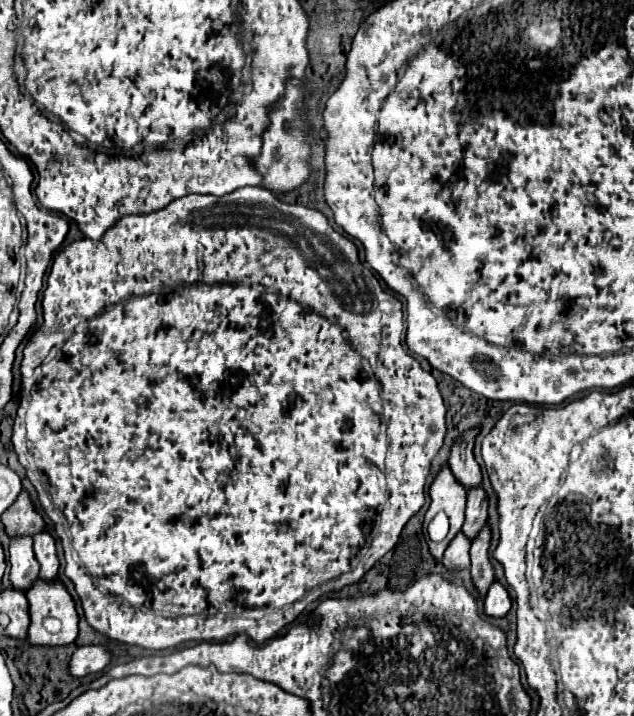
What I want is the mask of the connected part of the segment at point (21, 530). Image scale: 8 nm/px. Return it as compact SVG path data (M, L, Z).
M23 490L15 504L11 504L11 508L7 508L7 512L3 512L1 522L5 524L5 530L9 536L17 536L17 534L29 534L33 536L35 532L41 532L45 528L45 522L41 518L41 514L35 510L27 490Z

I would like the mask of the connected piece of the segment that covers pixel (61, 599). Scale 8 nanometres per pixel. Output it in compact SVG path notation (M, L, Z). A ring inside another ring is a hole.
M37 578L31 588L27 590L29 598L29 614L31 614L31 626L29 626L29 640L37 646L63 646L71 644L77 638L77 612L73 598L69 596L65 584L59 578L43 580Z

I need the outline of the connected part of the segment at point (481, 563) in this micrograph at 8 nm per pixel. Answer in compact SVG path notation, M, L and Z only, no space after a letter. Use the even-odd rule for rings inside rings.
M485 524L471 546L471 576L473 584L479 588L481 594L485 594L491 582L495 580L493 564L489 560L489 546L491 546L491 528L489 524Z

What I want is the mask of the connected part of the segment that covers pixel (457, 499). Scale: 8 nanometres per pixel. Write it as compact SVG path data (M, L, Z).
M443 464L439 474L435 476L431 488L429 488L429 496L431 496L431 506L425 514L425 522L423 522L423 528L427 528L429 520L439 512L443 510L451 522L451 528L449 528L449 534L445 540L441 542L433 542L431 538L427 538L429 542L429 548L431 548L431 554L441 560L443 558L443 552L447 548L447 544L453 540L453 536L461 530L463 526L463 512L465 512L465 498L467 498L467 490L461 482L457 482L457 478L451 474L449 466Z

